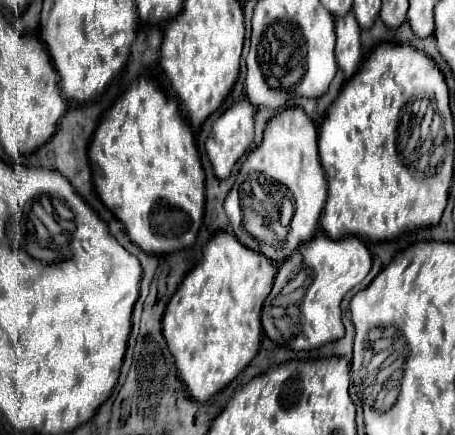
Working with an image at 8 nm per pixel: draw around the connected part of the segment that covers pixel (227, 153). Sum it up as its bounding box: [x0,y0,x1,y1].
[205,97,255,179]

